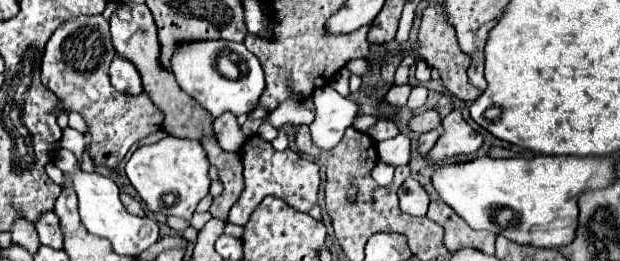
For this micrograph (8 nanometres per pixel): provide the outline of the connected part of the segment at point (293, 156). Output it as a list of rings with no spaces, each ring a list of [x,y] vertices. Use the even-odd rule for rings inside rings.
[[[252,135],[246,139],[246,143],[240,149],[240,161],[244,165],[244,181],[246,181],[246,189],[240,195],[240,199],[234,203],[234,207],[230,209],[230,217],[228,221],[234,225],[244,227],[252,215],[252,211],[256,209],[256,205],[276,193],[276,197],[284,197],[284,201],[288,201],[296,211],[300,213],[308,213],[316,203],[318,203],[318,185],[320,185],[320,175],[318,175],[318,165],[310,159],[300,157],[296,151],[292,149],[284,149],[284,151],[276,151],[270,141],[260,139],[260,135]]]

